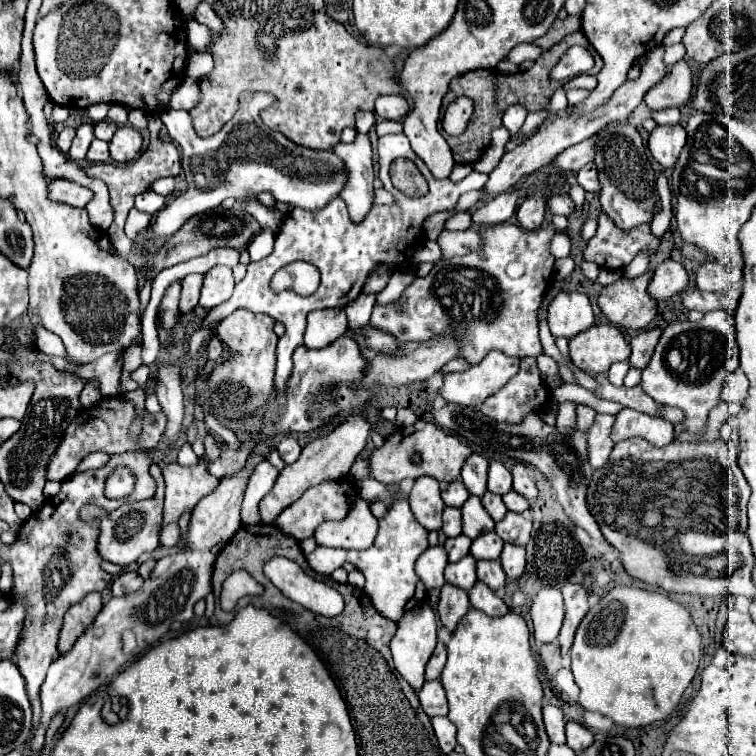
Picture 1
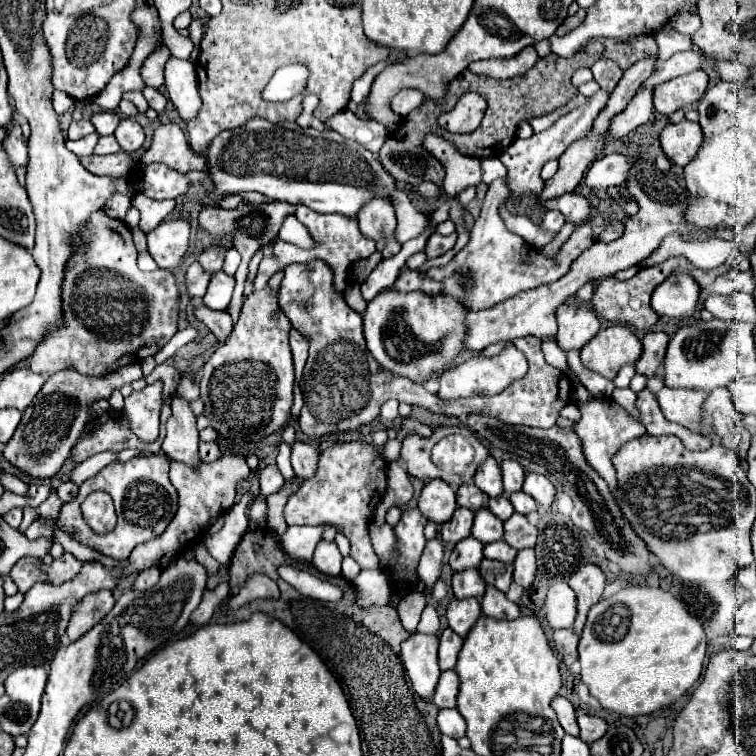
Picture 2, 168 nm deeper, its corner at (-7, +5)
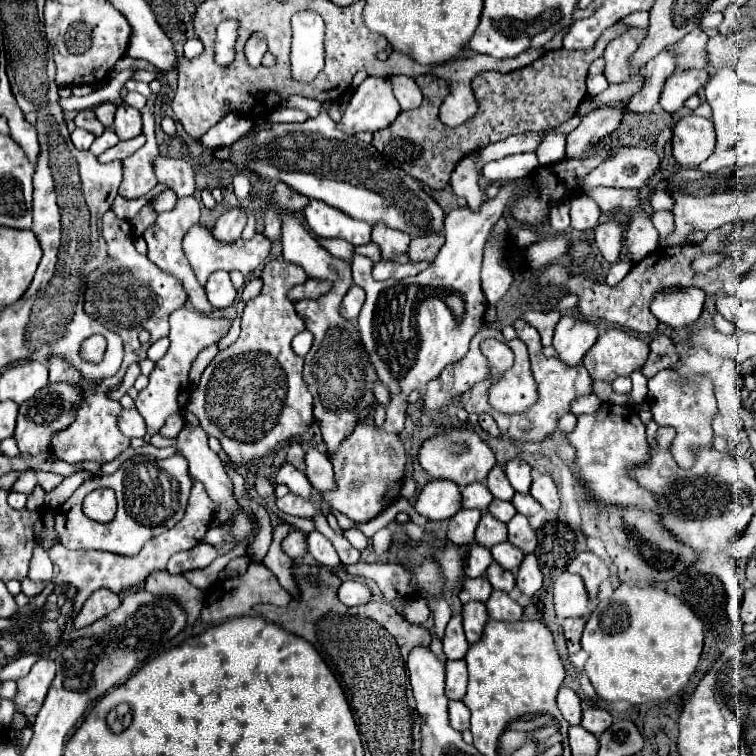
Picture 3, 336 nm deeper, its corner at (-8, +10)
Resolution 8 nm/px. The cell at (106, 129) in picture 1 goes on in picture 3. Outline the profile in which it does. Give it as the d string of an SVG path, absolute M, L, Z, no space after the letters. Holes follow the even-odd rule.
M111 102L99 104L99 106L95 108L95 114L97 114L99 122L101 122L105 128L111 128L111 126L113 126L113 116L115 116L115 110L117 110L117 106L115 106L115 104L111 104Z

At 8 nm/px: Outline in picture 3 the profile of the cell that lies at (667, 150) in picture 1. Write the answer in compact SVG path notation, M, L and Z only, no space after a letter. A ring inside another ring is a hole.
M695 114L681 118L673 128L673 156L683 168L697 168L715 150L713 122Z

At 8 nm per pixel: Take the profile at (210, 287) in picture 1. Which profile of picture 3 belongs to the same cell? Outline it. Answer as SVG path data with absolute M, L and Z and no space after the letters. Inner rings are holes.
M215 272L205 284L205 294L213 308L229 308L235 300L237 292L235 292L227 272Z

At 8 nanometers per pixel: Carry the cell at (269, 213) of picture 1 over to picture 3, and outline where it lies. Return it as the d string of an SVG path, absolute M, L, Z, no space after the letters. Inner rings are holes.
M319 238L319 242L337 258L343 258L343 260L351 260L351 254L353 254L353 244L341 240L341 238Z

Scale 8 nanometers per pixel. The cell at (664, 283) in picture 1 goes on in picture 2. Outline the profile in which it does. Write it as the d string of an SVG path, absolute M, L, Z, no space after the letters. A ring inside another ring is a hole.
M672 273L652 293L652 307L658 315L690 317L698 303L698 283L688 273Z

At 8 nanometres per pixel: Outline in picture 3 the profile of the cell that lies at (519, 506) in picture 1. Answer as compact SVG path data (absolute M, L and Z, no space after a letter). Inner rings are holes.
M515 494L511 502L517 508L517 512L523 516L533 516L541 510L541 504L535 498L531 498L529 494Z

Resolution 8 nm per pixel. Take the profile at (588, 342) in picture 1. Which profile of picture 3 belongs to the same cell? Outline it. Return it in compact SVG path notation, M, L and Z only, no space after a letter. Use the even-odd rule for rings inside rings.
M609 328L603 336L599 336L599 340L595 342L595 348L587 352L587 356L583 358L583 366L589 370L593 380L613 382L619 376L631 376L635 370L641 370L647 356L649 356L649 344L645 340L633 338L625 330Z

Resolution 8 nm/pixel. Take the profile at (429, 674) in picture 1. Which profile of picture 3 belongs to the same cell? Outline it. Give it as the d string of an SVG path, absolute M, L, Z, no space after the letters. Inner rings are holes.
M453 616L449 620L447 630L445 630L445 638L443 638L443 650L445 650L447 660L465 658L465 654L469 650L469 642L463 632L463 618L461 616Z

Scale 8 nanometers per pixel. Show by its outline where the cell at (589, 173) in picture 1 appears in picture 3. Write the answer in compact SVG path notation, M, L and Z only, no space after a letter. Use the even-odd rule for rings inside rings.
M619 148L607 162L587 174L585 188L643 188L659 170L661 158L649 148Z

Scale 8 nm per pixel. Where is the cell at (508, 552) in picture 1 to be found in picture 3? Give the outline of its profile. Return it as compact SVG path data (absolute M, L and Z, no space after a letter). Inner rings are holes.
M527 554L517 570L517 588L527 596L535 596L535 592L541 586L543 586L543 574L539 570L537 558L535 554Z

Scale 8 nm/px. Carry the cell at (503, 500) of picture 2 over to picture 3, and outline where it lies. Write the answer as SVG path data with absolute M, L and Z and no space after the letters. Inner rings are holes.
M493 500L493 502L489 504L487 512L491 512L491 516L495 516L495 518L501 520L501 522L509 522L509 520L517 514L515 506L513 506L511 502L505 502L505 500Z

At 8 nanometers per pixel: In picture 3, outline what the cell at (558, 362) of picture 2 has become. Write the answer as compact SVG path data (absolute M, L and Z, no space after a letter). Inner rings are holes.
M527 310L527 312L521 314L521 318L525 320L525 322L529 322L531 326L535 326L535 328L541 332L541 342L543 342L543 346L551 346L555 324L557 324L559 318L561 318L559 312L555 312L555 310L549 310L549 312Z

